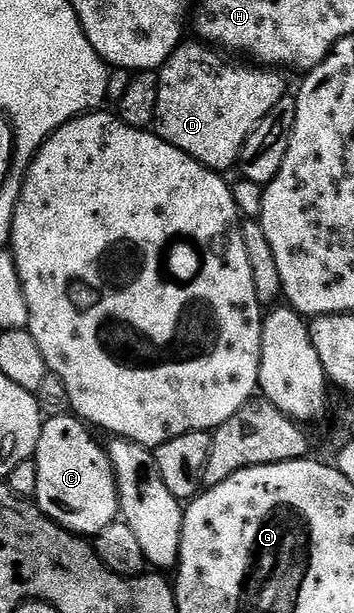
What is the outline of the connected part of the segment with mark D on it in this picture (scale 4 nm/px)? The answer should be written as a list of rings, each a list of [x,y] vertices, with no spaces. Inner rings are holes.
[[[200,40],[192,41],[182,41],[161,65],[161,69],[156,71],[159,100],[153,117],[155,133],[167,144],[187,152],[187,156],[191,156],[208,170],[226,172],[225,170],[231,169],[232,166],[234,169],[240,163],[245,142],[256,126],[265,119],[267,112],[271,112],[271,108],[275,108],[275,104],[279,104],[279,100],[286,97],[285,78],[281,75],[284,73],[273,68],[258,68],[241,60],[228,62],[225,59],[228,57],[220,49]]]

